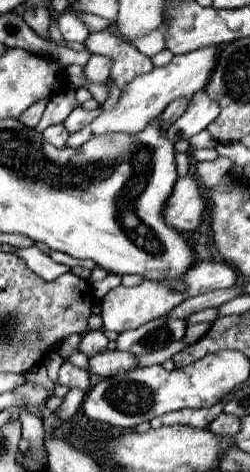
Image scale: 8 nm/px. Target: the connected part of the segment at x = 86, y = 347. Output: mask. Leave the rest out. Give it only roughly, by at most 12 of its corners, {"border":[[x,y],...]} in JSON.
{"border":[[86,331],[78,351],[92,357],[106,351],[108,339],[102,331]]}

